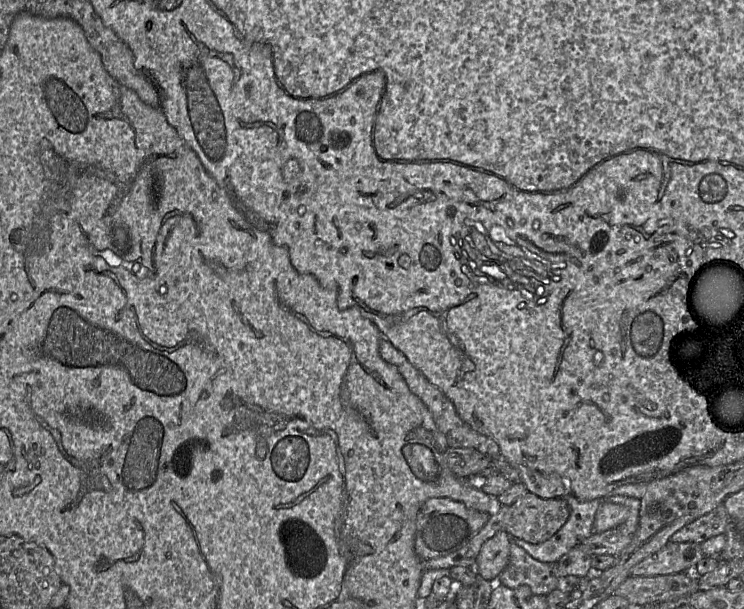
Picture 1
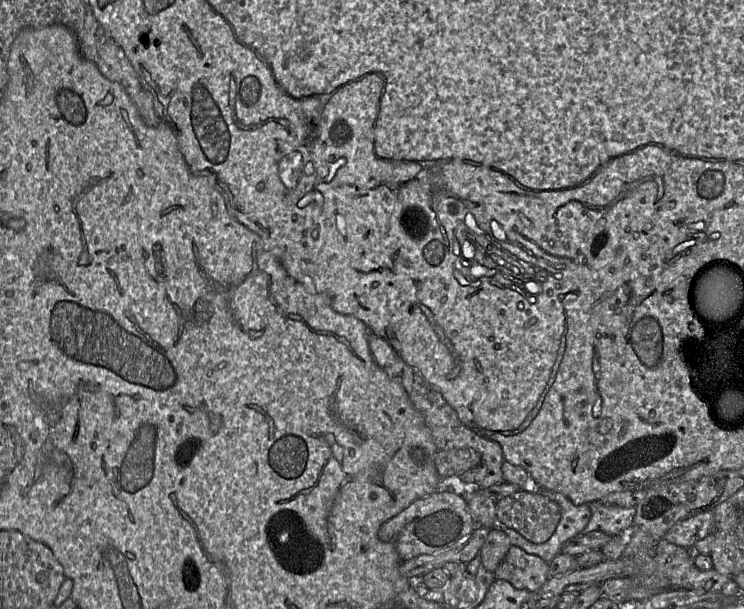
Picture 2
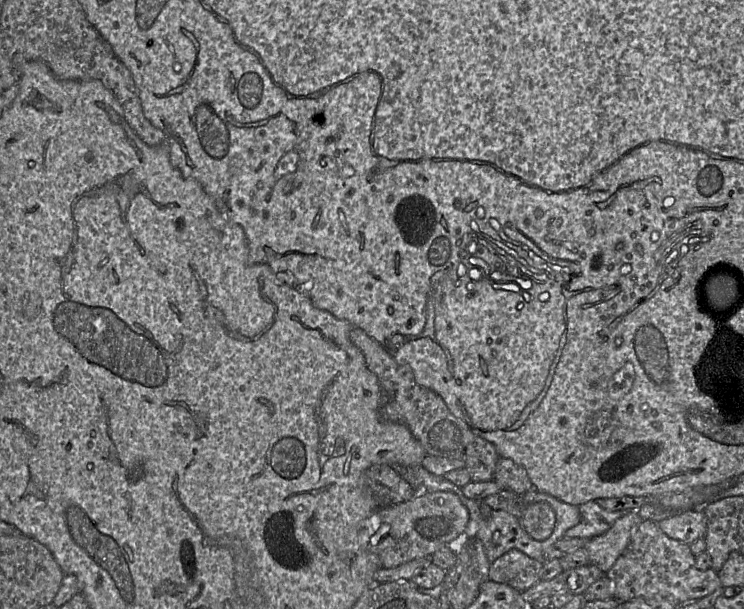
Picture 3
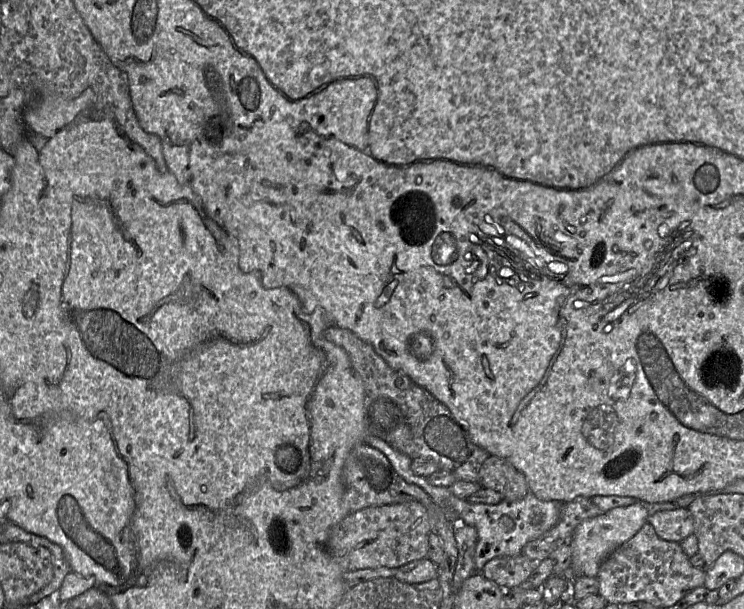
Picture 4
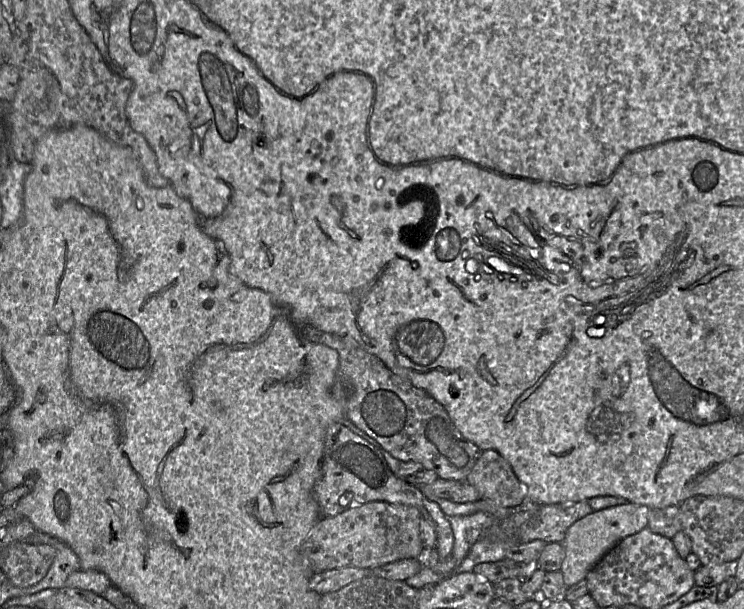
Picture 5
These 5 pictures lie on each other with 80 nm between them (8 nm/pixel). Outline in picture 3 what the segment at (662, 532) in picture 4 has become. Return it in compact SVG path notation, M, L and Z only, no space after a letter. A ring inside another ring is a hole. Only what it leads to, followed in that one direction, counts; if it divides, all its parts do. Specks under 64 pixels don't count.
M685 510L657 521L661 531L668 537L690 544L704 538L707 518L703 510Z

